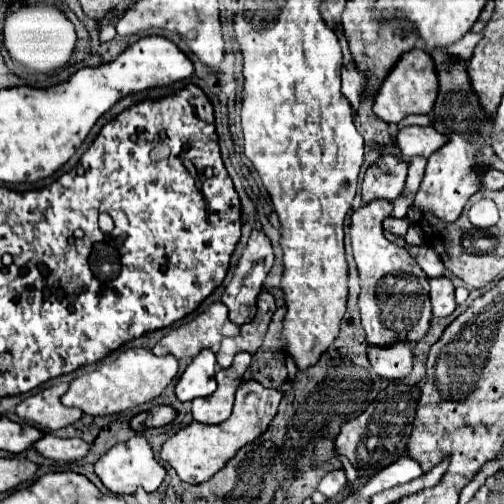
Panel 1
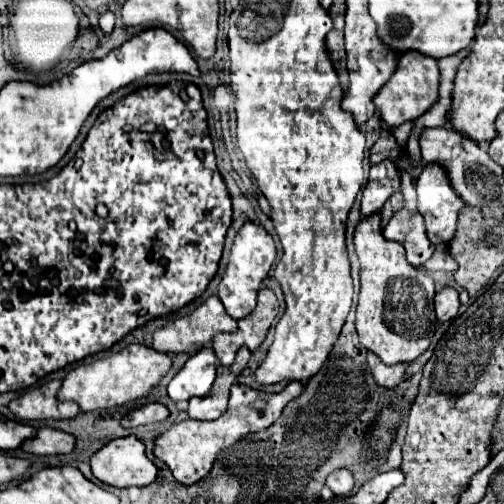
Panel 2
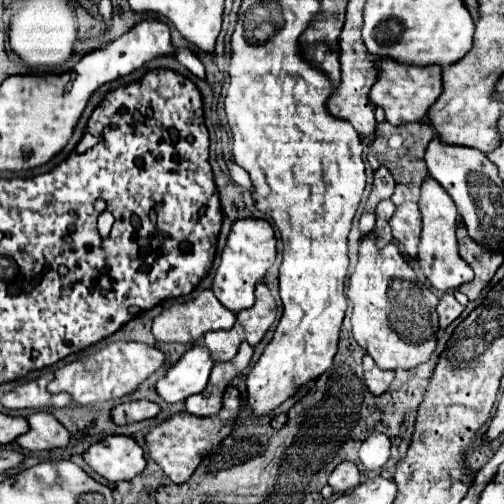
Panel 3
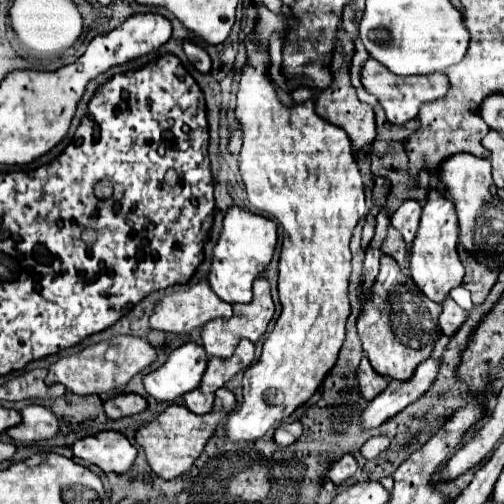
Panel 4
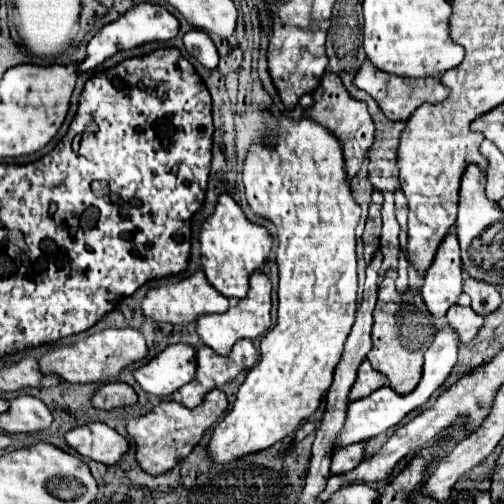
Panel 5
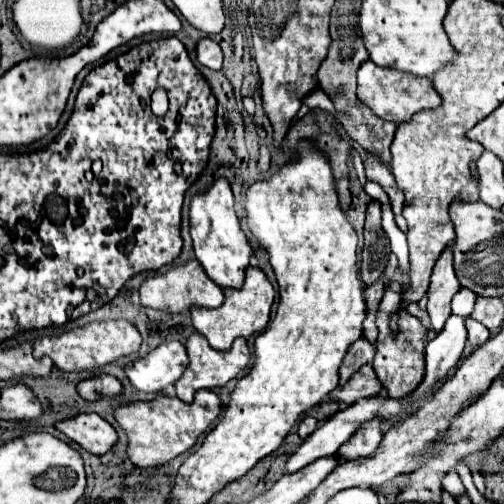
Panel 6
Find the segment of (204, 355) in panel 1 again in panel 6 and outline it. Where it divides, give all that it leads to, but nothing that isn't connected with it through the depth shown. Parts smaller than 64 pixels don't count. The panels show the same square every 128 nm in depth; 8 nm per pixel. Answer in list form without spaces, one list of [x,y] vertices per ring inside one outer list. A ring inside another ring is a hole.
[[[164,342],[144,358],[128,364],[126,376],[128,380],[142,392],[162,392],[168,384],[174,384],[184,374],[188,364],[186,348],[180,342]]]

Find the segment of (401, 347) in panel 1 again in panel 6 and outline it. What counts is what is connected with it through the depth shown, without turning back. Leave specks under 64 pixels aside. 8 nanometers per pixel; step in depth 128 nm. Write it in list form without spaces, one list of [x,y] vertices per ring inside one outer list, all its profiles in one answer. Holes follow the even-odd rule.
[[[364,364],[344,386],[334,388],[334,392],[330,396],[336,402],[350,406],[360,398],[370,398],[370,396],[376,396],[380,392],[382,392],[382,388],[380,388],[380,380],[376,380],[374,368],[370,364]]]

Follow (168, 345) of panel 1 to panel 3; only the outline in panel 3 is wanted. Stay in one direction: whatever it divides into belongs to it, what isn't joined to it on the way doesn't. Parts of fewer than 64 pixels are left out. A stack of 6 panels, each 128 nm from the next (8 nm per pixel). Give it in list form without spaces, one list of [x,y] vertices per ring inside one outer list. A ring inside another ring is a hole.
[[[202,290],[194,300],[170,306],[164,310],[152,324],[152,334],[158,342],[178,342],[178,344],[194,344],[198,338],[202,338],[210,330],[230,330],[236,322],[236,314],[224,308],[212,290]]]

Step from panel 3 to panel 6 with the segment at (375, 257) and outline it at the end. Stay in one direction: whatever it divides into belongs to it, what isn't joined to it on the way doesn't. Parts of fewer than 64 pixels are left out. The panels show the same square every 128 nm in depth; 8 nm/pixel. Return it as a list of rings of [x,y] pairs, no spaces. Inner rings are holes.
[[[400,308],[394,312],[380,310],[378,318],[376,318],[376,326],[380,330],[378,340],[376,340],[376,356],[372,362],[376,376],[382,382],[382,386],[386,388],[388,396],[392,396],[396,400],[406,398],[408,394],[412,394],[418,388],[418,384],[424,376],[424,346],[426,346],[424,338],[426,338],[428,330],[420,318],[410,316],[406,310],[400,310]],[[392,316],[398,316],[398,332],[392,332],[392,328],[390,328]]]

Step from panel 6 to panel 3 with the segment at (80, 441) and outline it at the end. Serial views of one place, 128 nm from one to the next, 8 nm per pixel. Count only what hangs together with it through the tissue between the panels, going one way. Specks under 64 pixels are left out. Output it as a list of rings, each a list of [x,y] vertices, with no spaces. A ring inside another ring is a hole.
[[[108,436],[84,452],[86,464],[108,482],[132,480],[146,468],[144,450],[130,436]]]

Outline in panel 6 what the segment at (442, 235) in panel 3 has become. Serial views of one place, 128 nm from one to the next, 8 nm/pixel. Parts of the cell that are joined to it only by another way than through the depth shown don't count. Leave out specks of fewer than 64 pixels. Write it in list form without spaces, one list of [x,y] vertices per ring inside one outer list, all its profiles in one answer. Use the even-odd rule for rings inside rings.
[[[448,246],[440,254],[434,266],[430,288],[428,288],[428,316],[436,332],[442,330],[446,318],[450,316],[450,302],[458,290],[460,290],[460,282],[456,280],[456,272],[454,272],[452,246]]]

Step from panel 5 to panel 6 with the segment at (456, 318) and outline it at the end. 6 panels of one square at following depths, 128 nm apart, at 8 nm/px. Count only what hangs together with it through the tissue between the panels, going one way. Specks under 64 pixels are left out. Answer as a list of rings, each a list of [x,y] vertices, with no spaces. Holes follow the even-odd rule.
[[[468,316],[464,322],[466,322],[466,330],[468,330],[468,342],[472,346],[482,346],[490,338],[488,328],[484,328],[484,324],[480,324],[478,320],[472,320],[472,316]]]

